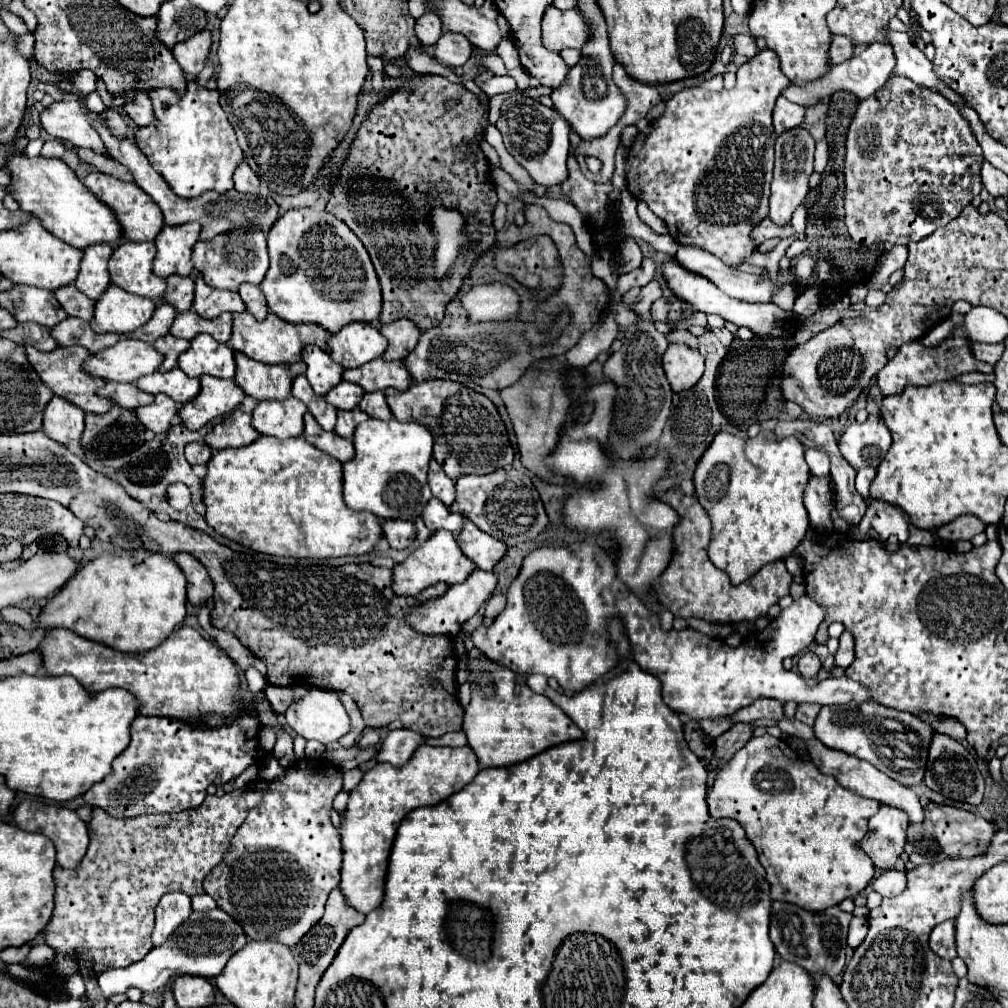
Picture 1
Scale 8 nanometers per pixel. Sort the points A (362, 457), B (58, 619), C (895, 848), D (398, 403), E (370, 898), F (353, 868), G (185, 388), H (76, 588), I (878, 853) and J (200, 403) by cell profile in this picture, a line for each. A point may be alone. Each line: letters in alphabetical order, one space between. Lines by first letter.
A
B H
C I
D
E F
G
J

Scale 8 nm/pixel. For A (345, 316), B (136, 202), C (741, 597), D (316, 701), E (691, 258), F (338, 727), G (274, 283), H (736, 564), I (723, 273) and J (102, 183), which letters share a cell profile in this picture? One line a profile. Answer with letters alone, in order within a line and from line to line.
A G
B J
C
D F
E I
H

